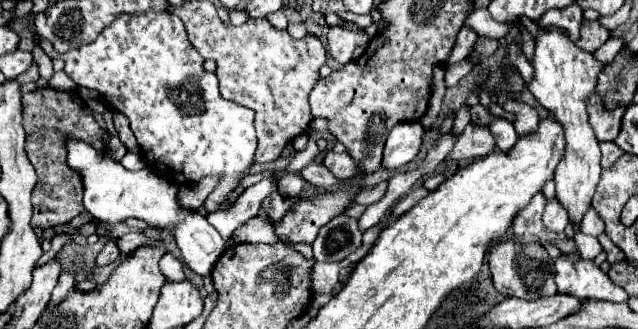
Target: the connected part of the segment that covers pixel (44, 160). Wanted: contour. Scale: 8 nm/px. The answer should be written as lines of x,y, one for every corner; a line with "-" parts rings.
36,88
34,92
22,94
24,106
24,130
26,130
26,154
30,164
38,174
38,182
32,192
32,226
46,230
58,224
66,224
78,214
84,212
82,206
82,178
66,164
66,146
64,140
68,136
86,140
96,150
104,152
104,142
110,134
100,128
84,102
80,102
70,92
60,92
54,88

